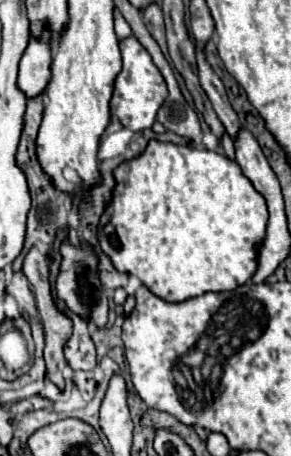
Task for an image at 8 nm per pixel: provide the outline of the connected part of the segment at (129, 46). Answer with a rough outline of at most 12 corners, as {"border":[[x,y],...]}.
{"border":[[134,35],[120,39],[122,71],[110,111],[126,129],[152,127],[168,95]]}

